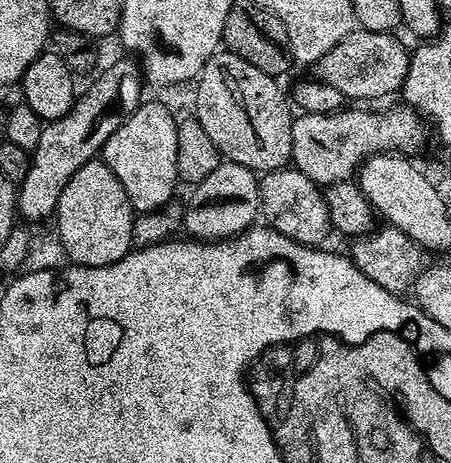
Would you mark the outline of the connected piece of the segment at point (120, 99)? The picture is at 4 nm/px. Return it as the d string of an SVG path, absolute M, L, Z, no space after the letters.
M132 58L126 59L130 60L118 60L107 72L100 73L87 86L86 93L83 96L81 93L75 99L73 106L68 110L68 114L64 114L64 118L43 123L40 142L36 142L30 157L28 174L20 181L20 187L16 192L16 212L23 221L34 225L40 223L41 220L48 219L49 216L51 219L58 211L60 194L64 194L64 186L68 186L72 174L76 174L76 170L80 170L80 166L84 166L90 160L95 159L108 142L108 138L112 138L114 131L135 112L139 104L143 103L144 77L139 63Z

